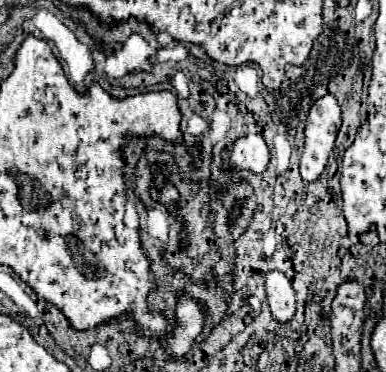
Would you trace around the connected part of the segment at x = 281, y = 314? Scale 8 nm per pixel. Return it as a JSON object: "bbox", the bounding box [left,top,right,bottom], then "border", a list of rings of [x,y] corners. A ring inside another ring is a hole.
{"bbox":[266,271,296,323],"border":[[[270,271],[266,275],[266,293],[268,293],[268,303],[270,303],[272,317],[278,323],[290,321],[296,313],[294,289],[292,289],[290,279],[280,271]]]}

